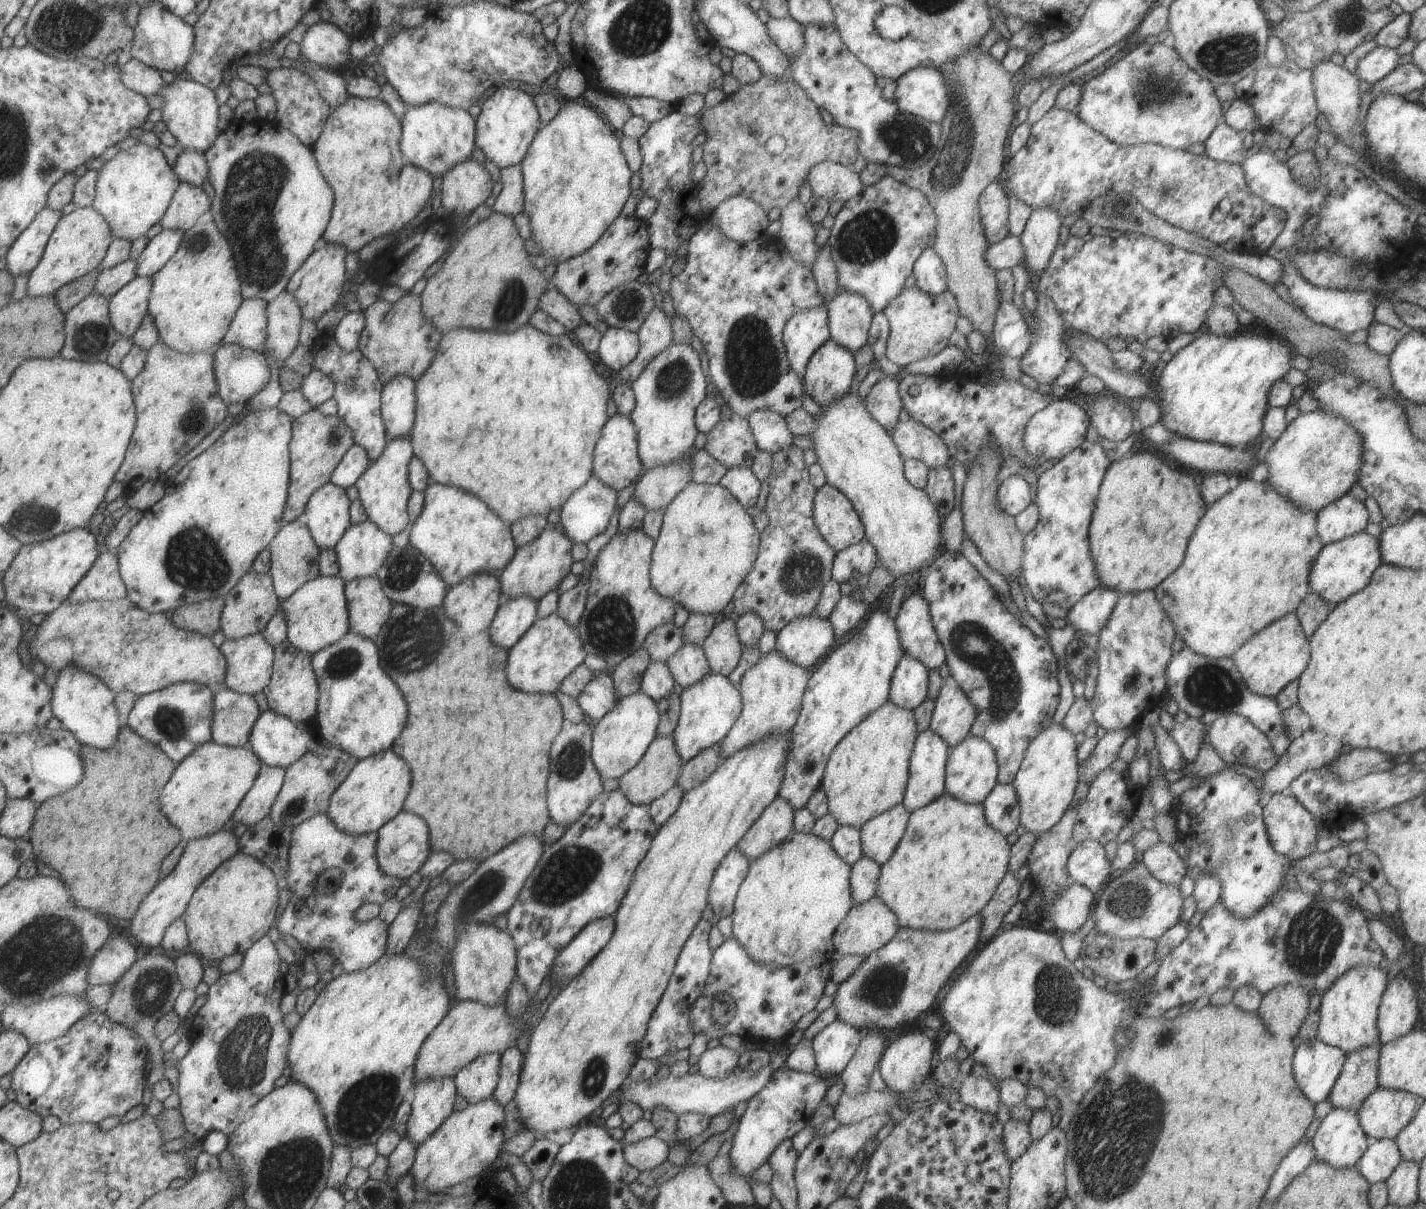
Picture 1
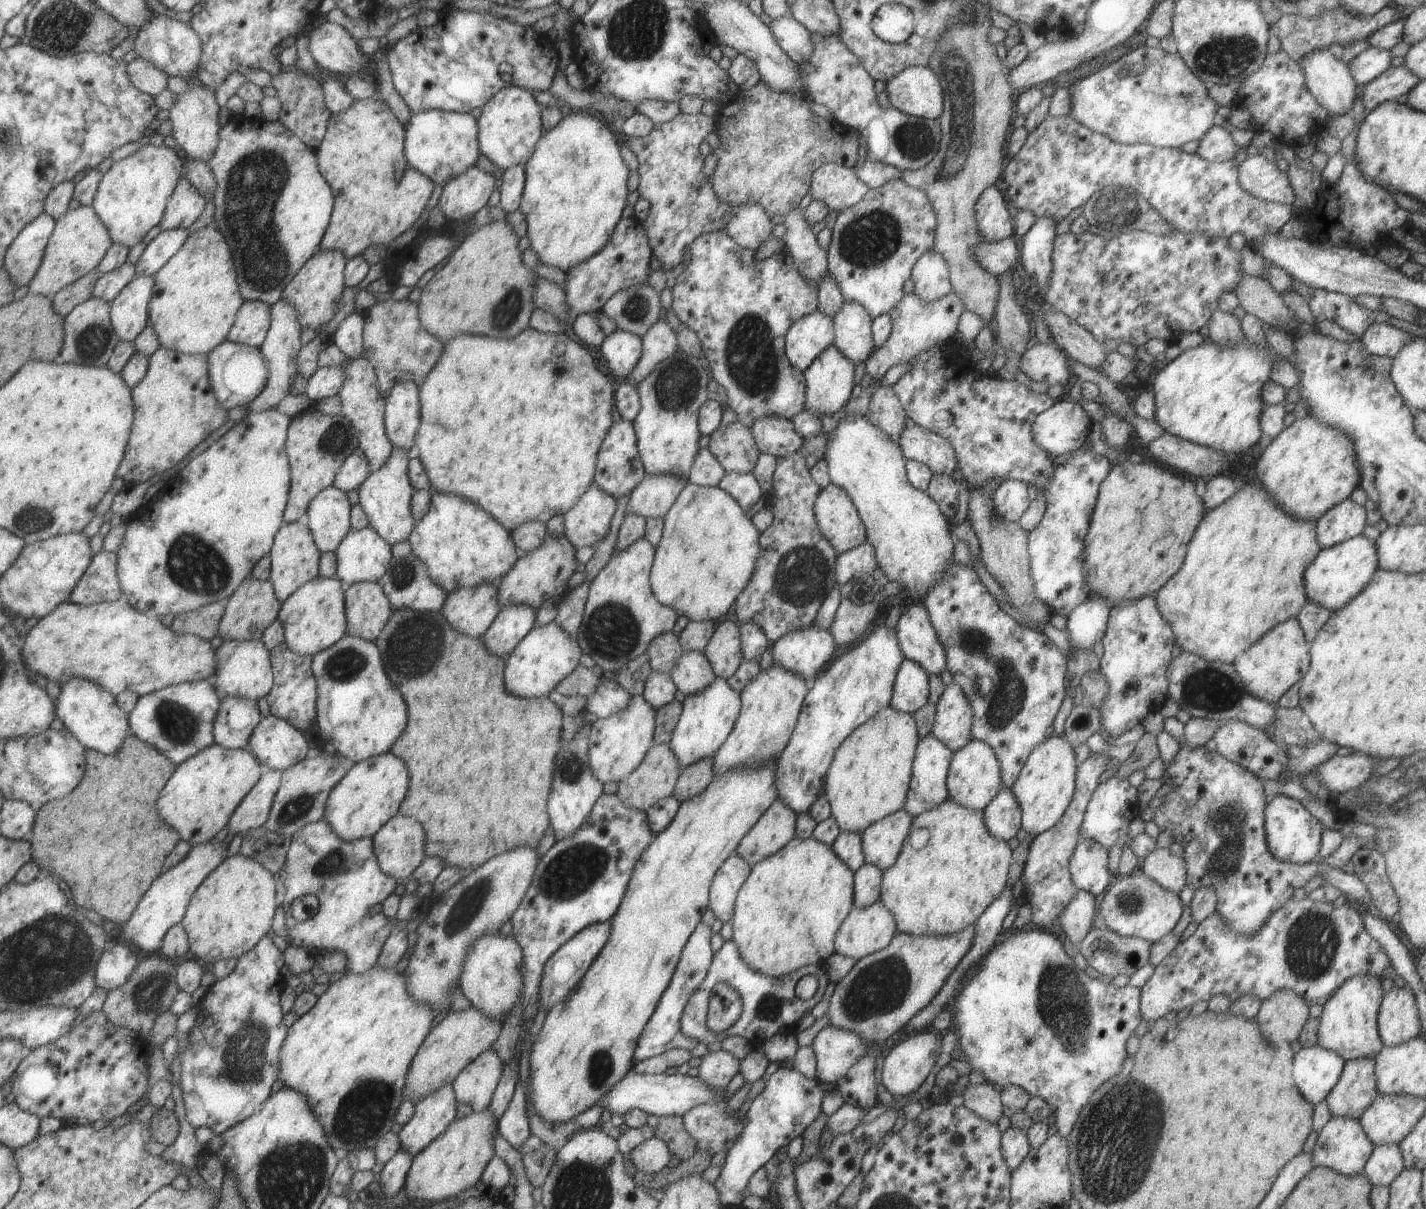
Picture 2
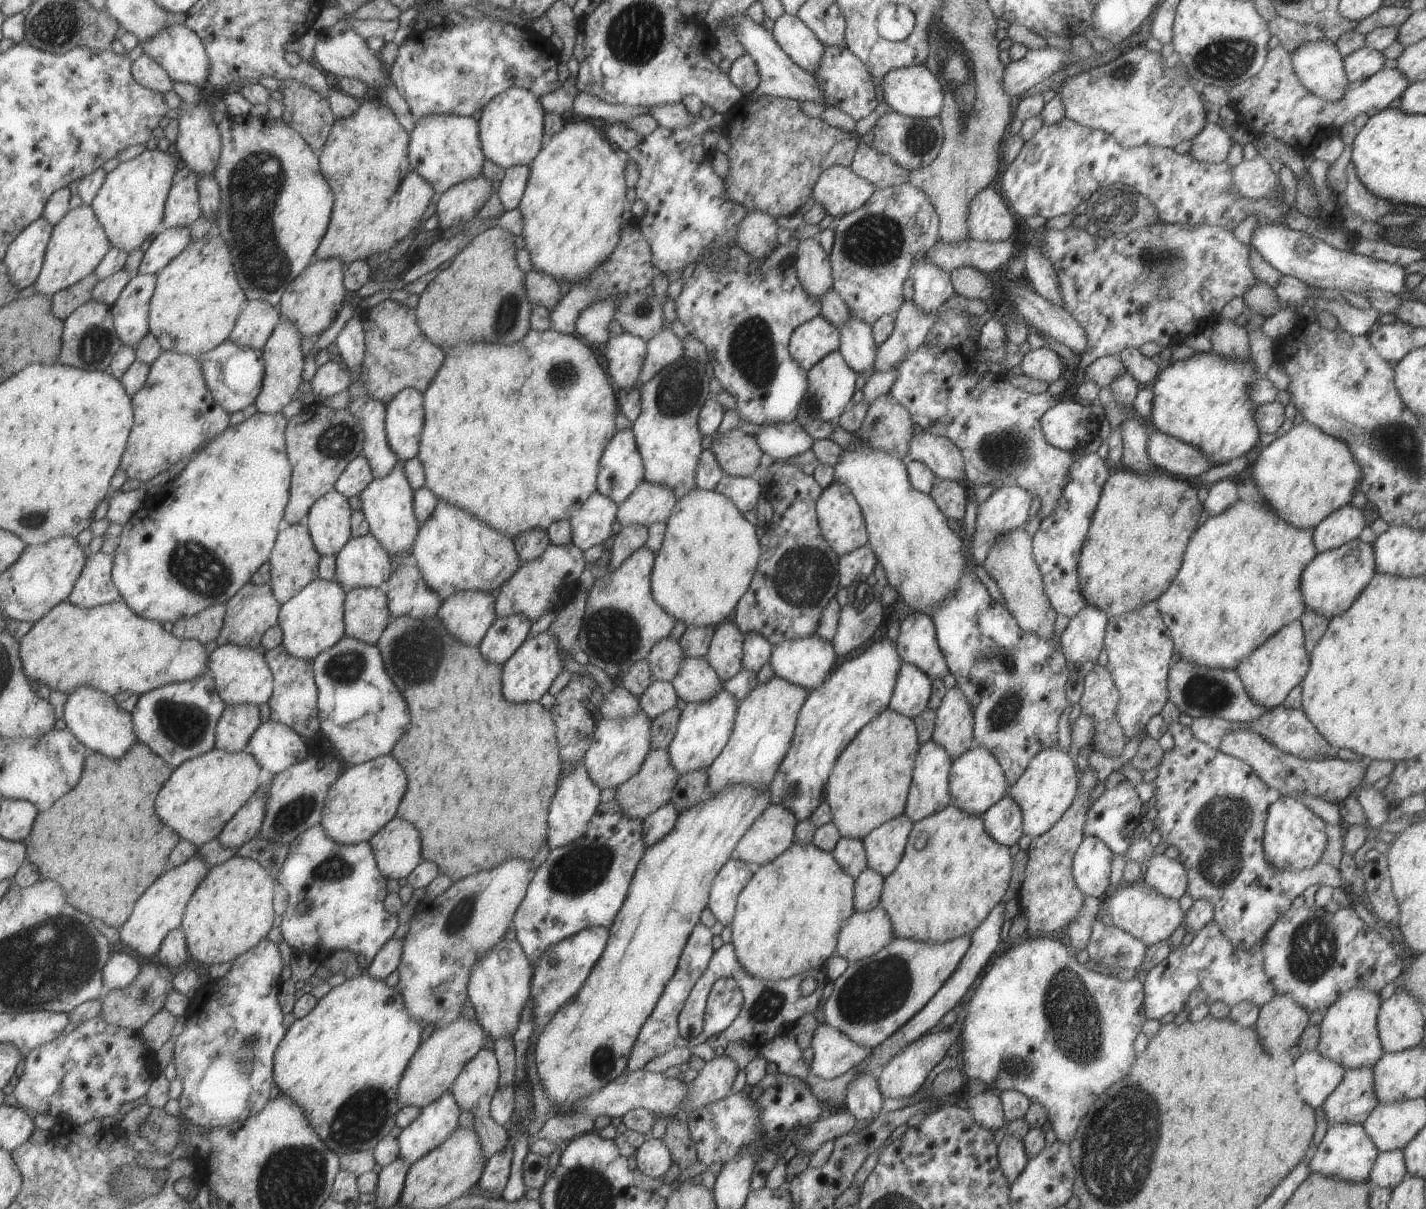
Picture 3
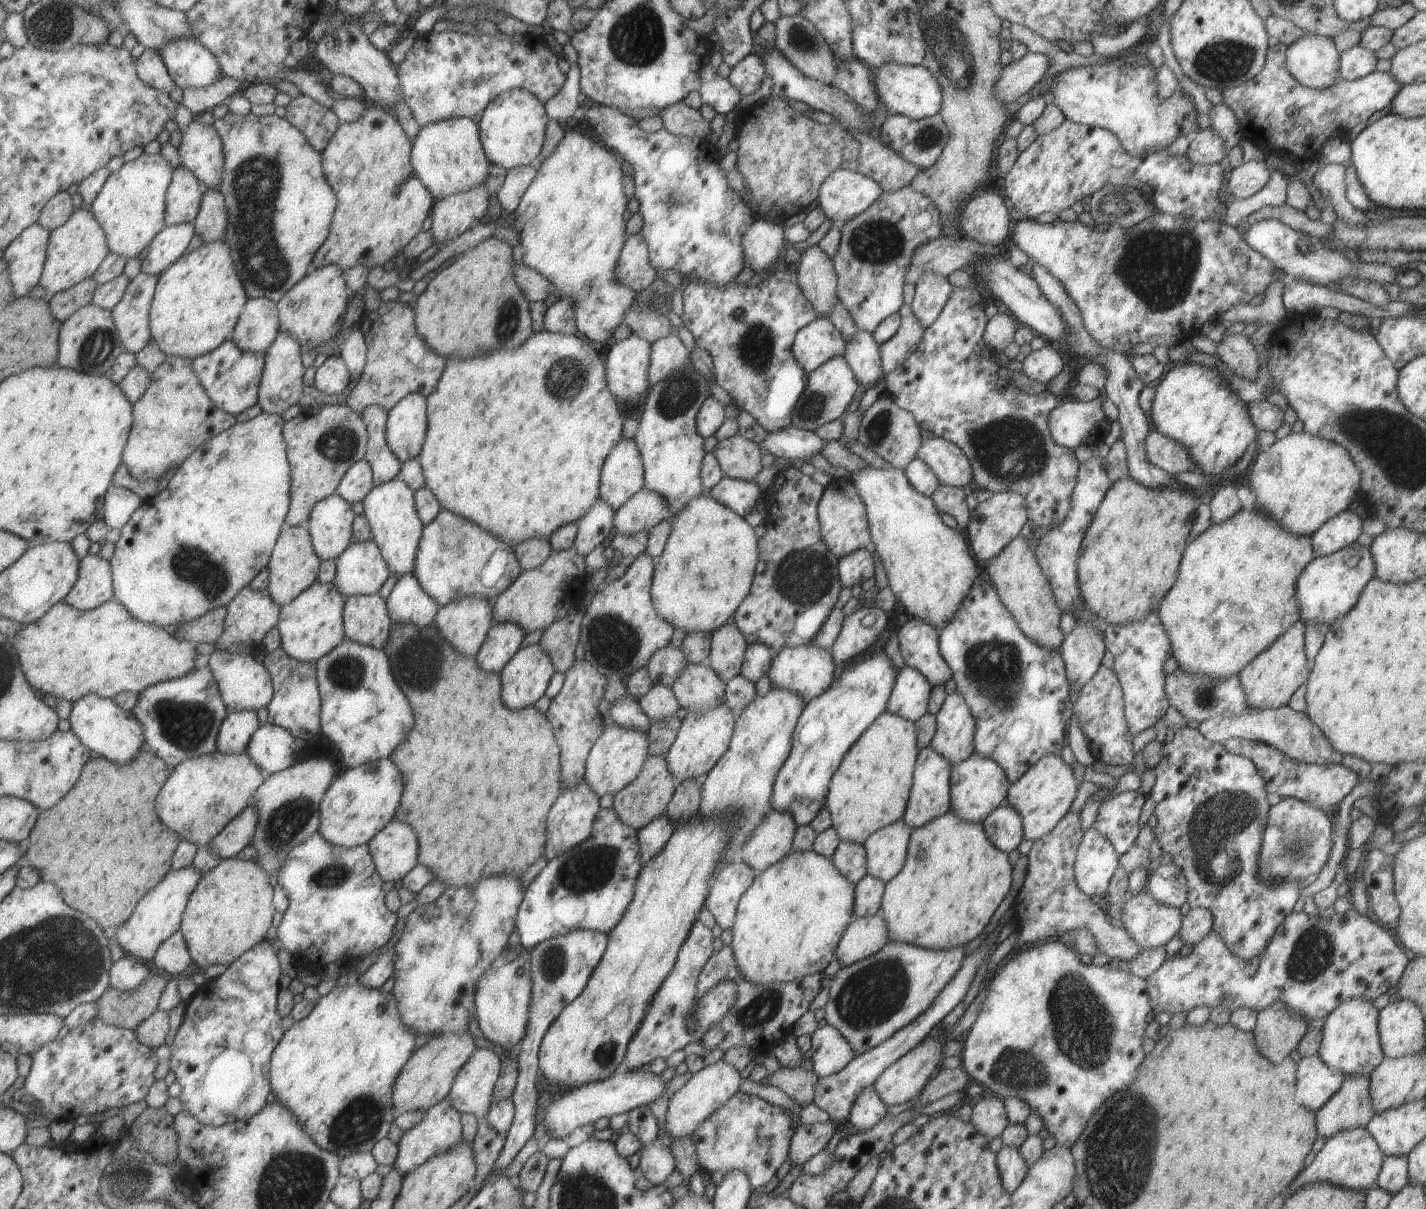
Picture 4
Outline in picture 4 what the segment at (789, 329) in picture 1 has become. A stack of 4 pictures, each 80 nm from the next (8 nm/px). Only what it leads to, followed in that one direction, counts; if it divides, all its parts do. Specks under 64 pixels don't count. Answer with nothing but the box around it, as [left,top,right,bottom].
[792,318,844,374]

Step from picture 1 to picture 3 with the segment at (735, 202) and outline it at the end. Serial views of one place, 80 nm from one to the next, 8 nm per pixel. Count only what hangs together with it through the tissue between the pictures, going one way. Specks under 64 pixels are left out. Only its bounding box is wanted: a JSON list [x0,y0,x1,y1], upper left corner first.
[736,212,778,261]

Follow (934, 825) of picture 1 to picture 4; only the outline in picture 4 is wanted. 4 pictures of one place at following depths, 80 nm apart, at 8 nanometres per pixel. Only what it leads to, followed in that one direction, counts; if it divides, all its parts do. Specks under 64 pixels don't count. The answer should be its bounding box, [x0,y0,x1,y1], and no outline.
[879,810,1012,951]

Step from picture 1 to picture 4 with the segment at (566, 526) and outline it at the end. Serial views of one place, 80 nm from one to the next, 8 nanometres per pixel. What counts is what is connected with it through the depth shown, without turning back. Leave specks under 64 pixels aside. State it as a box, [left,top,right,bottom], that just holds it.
[572,499,614,558]

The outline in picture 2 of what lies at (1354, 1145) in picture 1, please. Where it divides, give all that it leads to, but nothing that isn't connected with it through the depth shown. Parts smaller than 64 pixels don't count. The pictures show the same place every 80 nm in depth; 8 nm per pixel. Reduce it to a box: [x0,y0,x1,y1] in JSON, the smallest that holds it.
[1311,1115,1374,1176]

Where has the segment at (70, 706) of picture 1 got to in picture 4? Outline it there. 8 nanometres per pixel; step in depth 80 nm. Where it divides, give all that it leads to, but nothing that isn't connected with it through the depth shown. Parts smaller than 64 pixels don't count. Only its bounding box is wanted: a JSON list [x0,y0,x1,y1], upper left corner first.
[71,693,147,764]

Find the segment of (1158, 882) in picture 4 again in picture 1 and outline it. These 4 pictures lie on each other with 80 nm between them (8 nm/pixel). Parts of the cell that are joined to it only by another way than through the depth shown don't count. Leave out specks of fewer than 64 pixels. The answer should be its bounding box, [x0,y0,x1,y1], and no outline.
[1139,841,1186,886]

